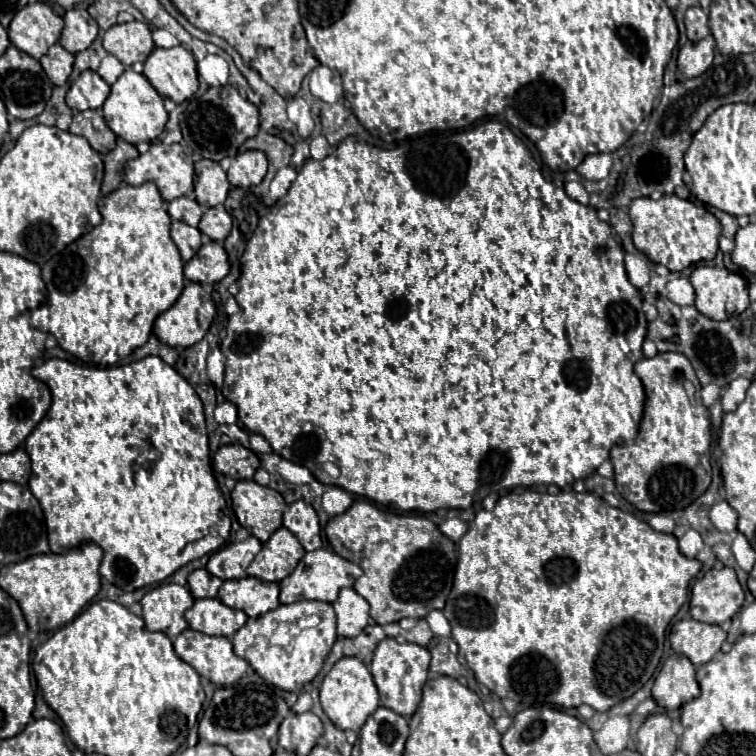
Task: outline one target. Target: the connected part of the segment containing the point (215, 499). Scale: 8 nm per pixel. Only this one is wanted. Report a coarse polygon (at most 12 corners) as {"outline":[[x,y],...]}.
{"outline":[[160,357],[48,359],[52,553],[124,591],[224,545],[202,402]]}

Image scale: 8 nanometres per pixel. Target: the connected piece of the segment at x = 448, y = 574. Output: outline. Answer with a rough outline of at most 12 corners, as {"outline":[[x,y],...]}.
{"outline":[[358,499],[324,533],[378,625],[444,609],[456,545]]}

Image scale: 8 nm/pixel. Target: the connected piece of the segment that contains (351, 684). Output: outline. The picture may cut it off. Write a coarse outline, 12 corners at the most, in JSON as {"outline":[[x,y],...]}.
{"outline":[[342,657],[322,681],[320,703],[338,729],[358,733],[378,707],[360,659]]}

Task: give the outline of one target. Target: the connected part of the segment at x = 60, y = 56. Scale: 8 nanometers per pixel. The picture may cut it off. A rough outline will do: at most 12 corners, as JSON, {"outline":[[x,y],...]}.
{"outline":[[60,43],[40,59],[54,85],[64,85],[72,73],[74,55]]}

